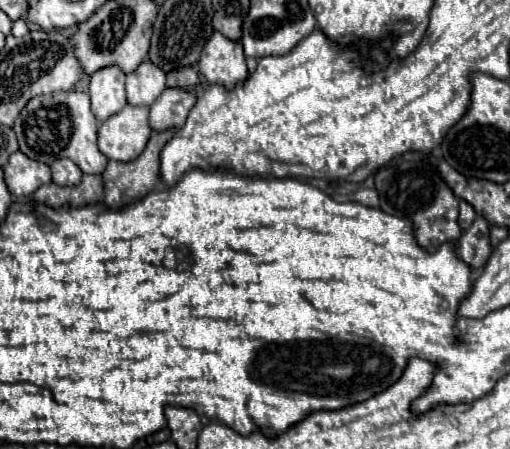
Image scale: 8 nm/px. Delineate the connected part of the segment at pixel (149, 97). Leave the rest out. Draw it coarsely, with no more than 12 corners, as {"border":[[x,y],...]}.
{"border":[[145,61],[127,75],[127,103],[151,105],[165,91],[165,73]]}

